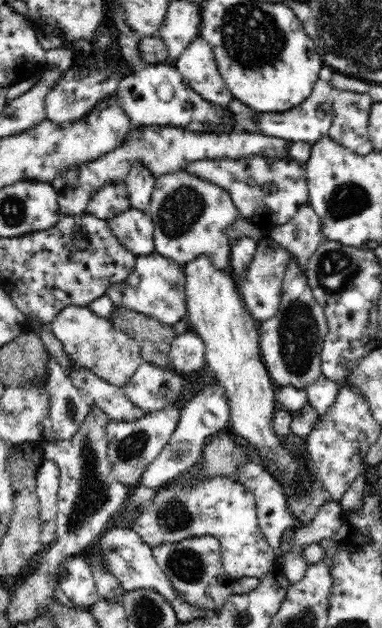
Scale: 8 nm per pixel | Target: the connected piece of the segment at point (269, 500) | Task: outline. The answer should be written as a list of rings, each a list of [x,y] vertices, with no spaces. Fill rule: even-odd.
[[[245,460],[237,470],[237,478],[254,494],[260,529],[274,550],[280,546],[284,530],[295,530],[295,528],[305,526],[304,522],[299,522],[288,508],[285,486],[260,461]]]

